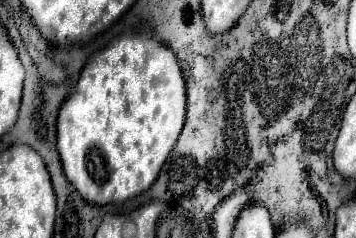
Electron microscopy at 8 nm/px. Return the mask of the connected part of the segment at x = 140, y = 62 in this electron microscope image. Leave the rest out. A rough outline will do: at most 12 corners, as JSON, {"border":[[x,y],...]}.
{"border":[[125,32],[57,116],[93,204],[145,192],[185,124],[173,50]]}

